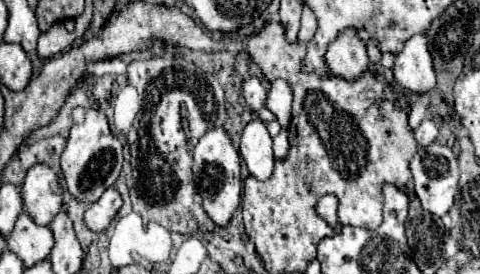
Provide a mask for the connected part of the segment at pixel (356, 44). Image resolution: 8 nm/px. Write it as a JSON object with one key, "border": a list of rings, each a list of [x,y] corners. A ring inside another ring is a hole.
{"border":[[[343,31],[327,49],[325,61],[331,67],[331,73],[341,79],[355,81],[365,75],[371,67],[367,59],[367,49],[355,31]]]}

